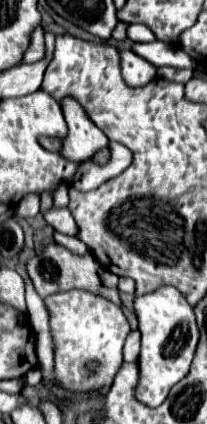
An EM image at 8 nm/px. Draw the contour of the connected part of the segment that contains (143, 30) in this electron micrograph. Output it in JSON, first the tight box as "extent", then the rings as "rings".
{"extent":[126,25,156,43],"rings":[[[128,25],[126,33],[128,33],[128,39],[132,39],[132,41],[140,41],[140,43],[156,41],[156,35],[146,25]]]}

